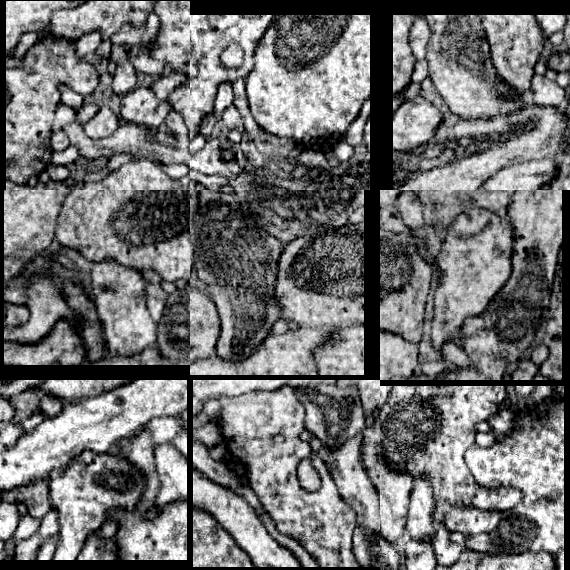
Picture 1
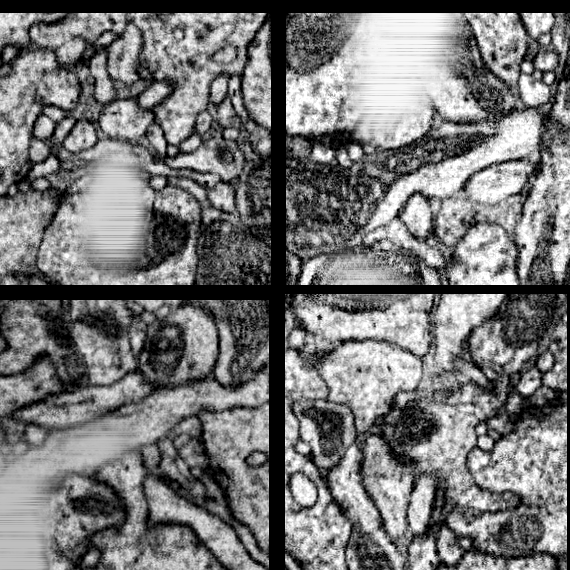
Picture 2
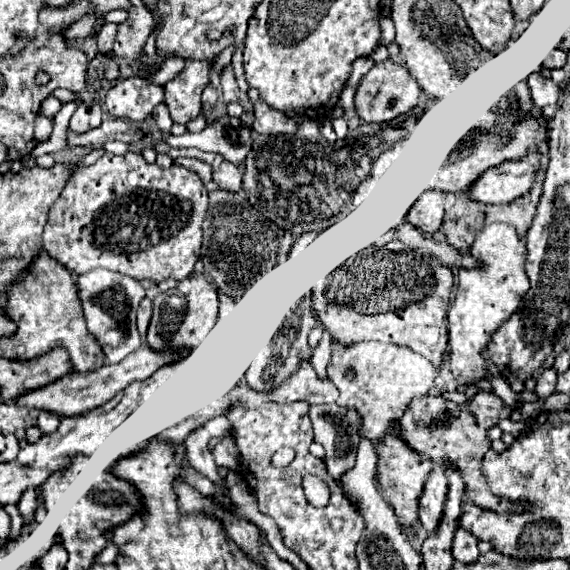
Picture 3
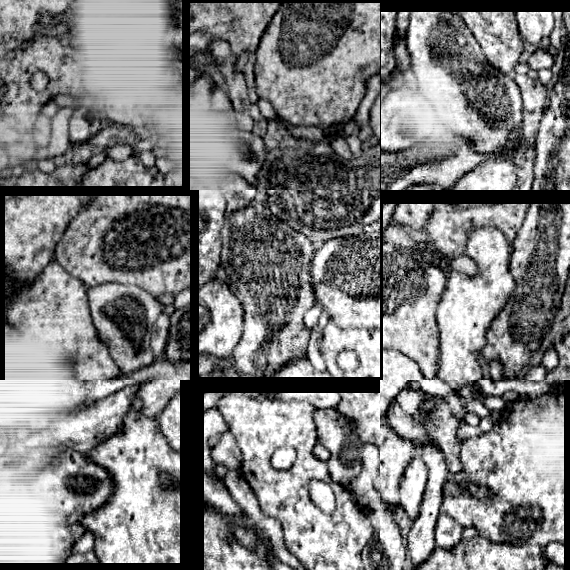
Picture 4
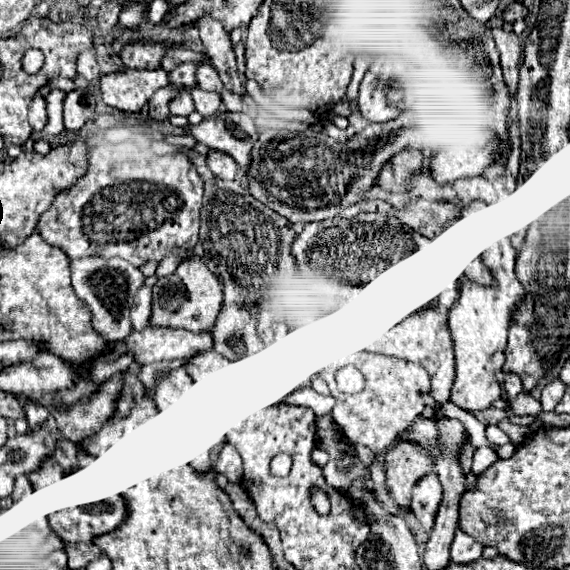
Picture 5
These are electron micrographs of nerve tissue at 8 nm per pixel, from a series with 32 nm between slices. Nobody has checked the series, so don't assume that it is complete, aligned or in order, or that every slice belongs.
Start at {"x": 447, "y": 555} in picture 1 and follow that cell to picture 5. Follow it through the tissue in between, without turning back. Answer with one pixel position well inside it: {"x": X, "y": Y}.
{"x": 465, "y": 550}

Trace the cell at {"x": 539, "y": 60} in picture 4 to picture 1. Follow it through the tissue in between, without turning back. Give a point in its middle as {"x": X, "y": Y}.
{"x": 561, "y": 62}

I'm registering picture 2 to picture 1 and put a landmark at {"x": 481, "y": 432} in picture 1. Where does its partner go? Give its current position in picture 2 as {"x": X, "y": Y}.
{"x": 484, "y": 435}

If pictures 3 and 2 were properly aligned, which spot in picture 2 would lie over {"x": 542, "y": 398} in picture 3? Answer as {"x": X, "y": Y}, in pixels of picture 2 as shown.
{"x": 525, "y": 394}

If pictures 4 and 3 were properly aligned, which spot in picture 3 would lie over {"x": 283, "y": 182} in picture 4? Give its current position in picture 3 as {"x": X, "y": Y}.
{"x": 272, "y": 169}

